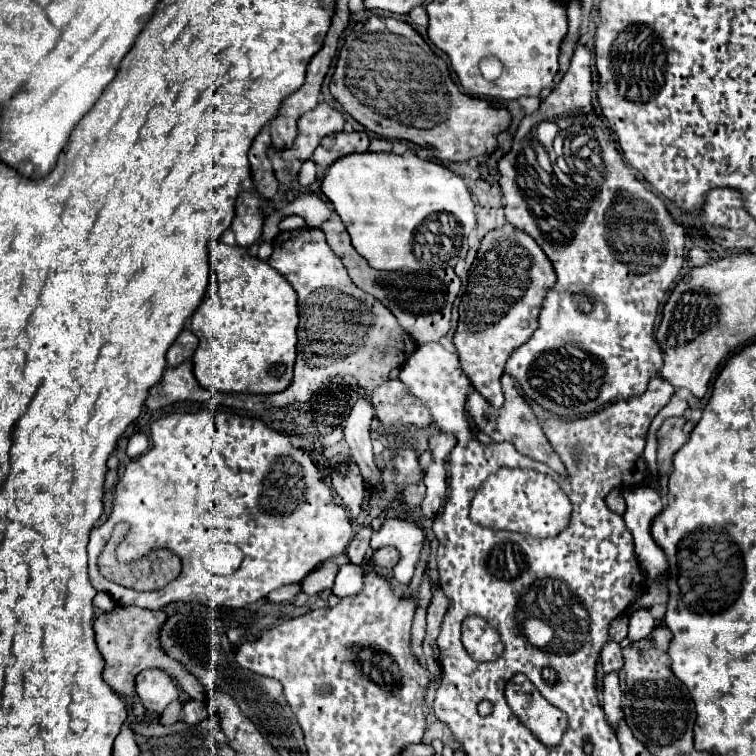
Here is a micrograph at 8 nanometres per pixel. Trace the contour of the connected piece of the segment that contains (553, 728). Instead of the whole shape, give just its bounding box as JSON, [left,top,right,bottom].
[507,676,569,746]

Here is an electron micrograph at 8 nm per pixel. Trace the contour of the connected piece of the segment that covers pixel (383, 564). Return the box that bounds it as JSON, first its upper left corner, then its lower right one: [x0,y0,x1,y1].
[373,548,397,568]

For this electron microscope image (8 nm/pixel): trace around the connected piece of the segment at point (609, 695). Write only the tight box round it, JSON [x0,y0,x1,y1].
[603,672,623,728]

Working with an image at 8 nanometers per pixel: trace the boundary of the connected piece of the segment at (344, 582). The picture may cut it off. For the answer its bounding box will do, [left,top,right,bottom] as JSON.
[333,564,365,596]

